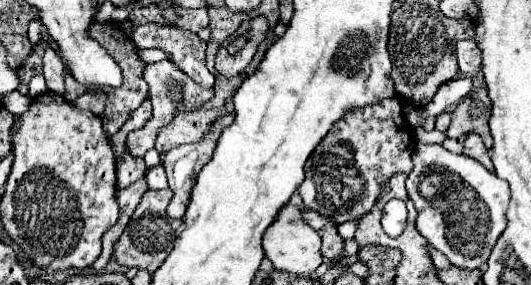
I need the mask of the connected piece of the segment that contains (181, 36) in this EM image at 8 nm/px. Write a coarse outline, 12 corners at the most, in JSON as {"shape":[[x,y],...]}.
{"shape":[[132,25],[138,49],[162,49],[202,87],[214,87],[206,43],[174,25]]}

